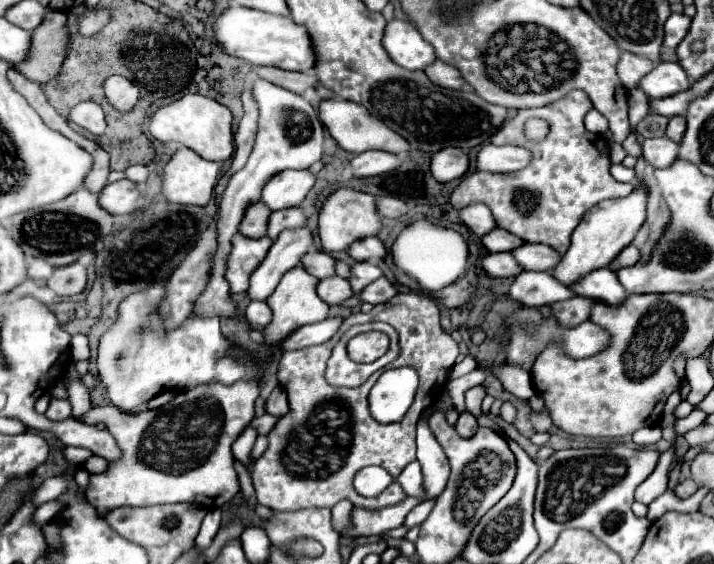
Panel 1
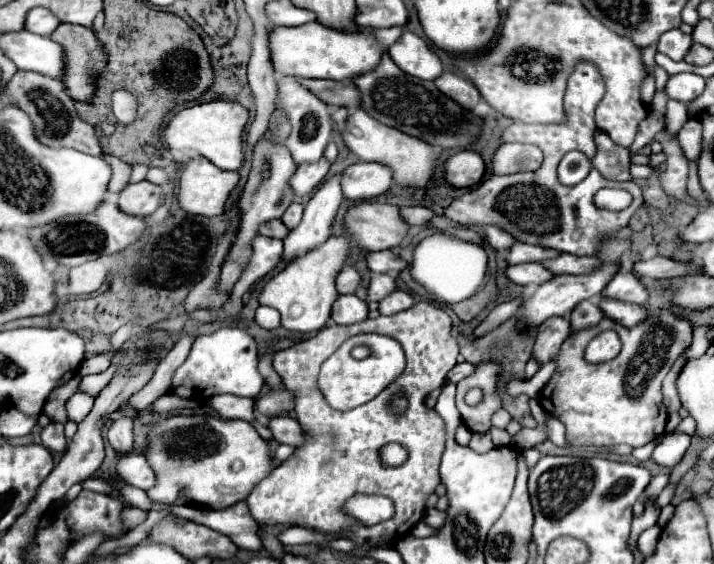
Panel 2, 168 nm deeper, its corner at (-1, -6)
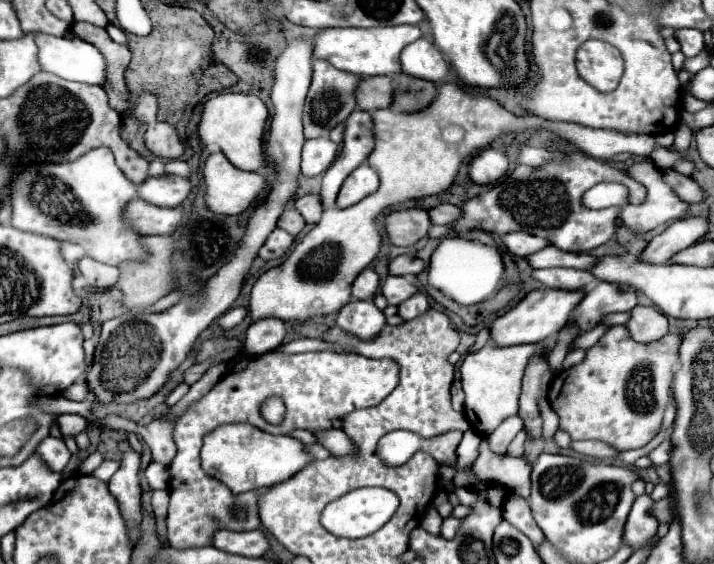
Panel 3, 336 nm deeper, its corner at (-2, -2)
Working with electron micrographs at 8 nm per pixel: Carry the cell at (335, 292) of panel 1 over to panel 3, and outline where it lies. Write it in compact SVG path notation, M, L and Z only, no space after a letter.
M354 300L354 302L348 302L338 312L336 324L342 330L368 340L368 338L378 334L380 326L384 326L384 314L370 300L364 300L364 302Z

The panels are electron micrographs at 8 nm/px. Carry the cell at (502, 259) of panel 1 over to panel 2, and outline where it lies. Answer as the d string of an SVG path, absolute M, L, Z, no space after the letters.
M517 264L517 266L509 266L507 268L507 278L513 280L515 284L545 284L547 280L555 278L555 274L551 274L549 270L543 270L541 264Z

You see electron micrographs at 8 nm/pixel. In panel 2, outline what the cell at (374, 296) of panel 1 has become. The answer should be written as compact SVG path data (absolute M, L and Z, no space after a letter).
M397 290L397 292L393 292L389 298L381 300L379 312L381 312L381 314L391 316L391 314L399 314L399 312L403 312L403 310L411 308L413 304L415 304L415 298L413 298L409 292Z

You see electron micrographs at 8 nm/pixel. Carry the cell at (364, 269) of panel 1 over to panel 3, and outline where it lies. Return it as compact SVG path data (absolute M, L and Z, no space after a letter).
M388 276L382 284L384 298L388 300L388 304L394 306L404 302L404 298L410 298L414 292L418 292L418 286L406 276Z

